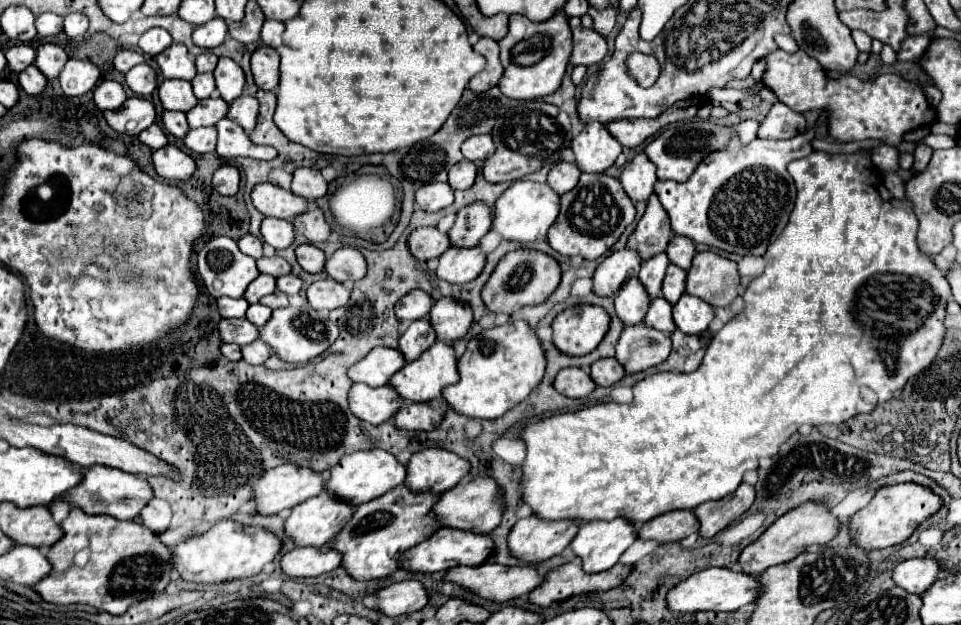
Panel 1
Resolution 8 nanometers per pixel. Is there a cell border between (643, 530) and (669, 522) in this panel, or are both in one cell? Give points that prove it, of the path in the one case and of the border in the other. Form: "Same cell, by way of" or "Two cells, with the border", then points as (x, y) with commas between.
Same cell, by way of (656, 530)

